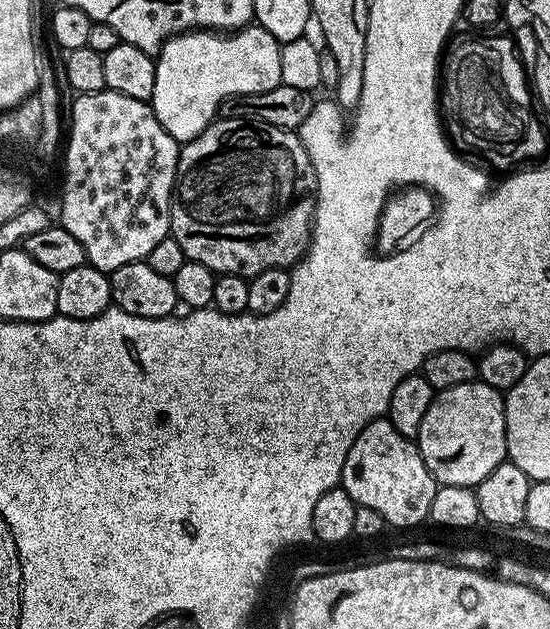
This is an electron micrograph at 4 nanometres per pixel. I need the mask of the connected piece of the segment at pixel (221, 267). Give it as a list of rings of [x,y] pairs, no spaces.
[[[220,116],[194,140],[181,145],[170,234],[182,244],[187,261],[206,264],[217,276],[237,274],[247,279],[270,268],[291,268],[308,251],[315,213],[316,173],[299,133],[265,122]]]

